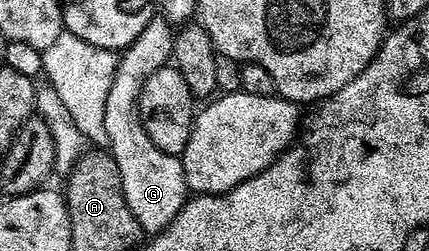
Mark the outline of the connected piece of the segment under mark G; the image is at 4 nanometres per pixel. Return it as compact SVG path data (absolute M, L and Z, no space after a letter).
M154 17L147 21L143 33L139 33L139 37L135 37L135 41L131 41L131 45L120 52L111 89L107 89L107 105L103 113L103 125L109 138L108 150L115 165L119 165L123 197L127 197L131 213L145 233L164 231L167 225L171 225L179 209L183 209L187 198L180 158L159 149L159 145L147 137L147 129L143 129L137 108L139 93L147 77L170 62L174 34L174 28L164 17Z

